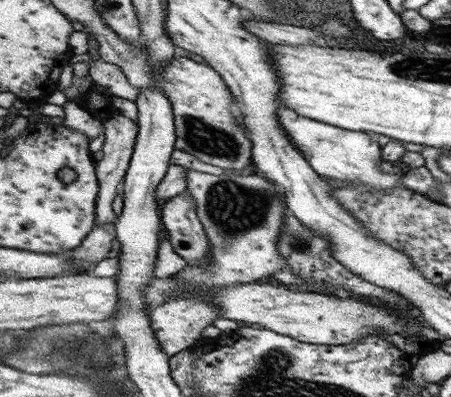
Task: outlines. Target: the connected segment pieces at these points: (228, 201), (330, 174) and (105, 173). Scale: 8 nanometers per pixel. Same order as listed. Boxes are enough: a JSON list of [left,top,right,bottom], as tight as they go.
[[148,169,285,356],[276,107,402,190],[94,112,136,226]]

